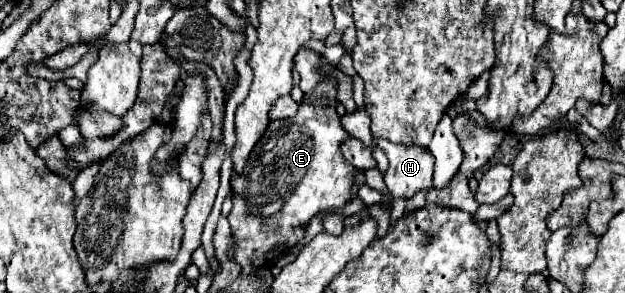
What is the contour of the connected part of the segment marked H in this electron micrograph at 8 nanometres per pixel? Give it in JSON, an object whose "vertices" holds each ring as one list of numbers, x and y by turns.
{"vertices":[[383,137,377,139,377,145,389,157,389,171,383,179,395,199,413,197,419,189,433,187,435,157,427,147,391,143]]}

